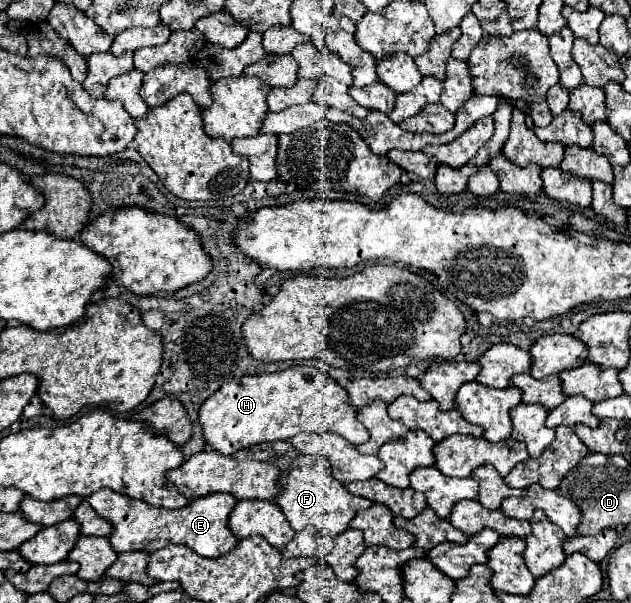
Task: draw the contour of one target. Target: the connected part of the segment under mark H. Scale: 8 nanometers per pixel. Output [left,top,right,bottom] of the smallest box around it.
[198,366,368,454]

